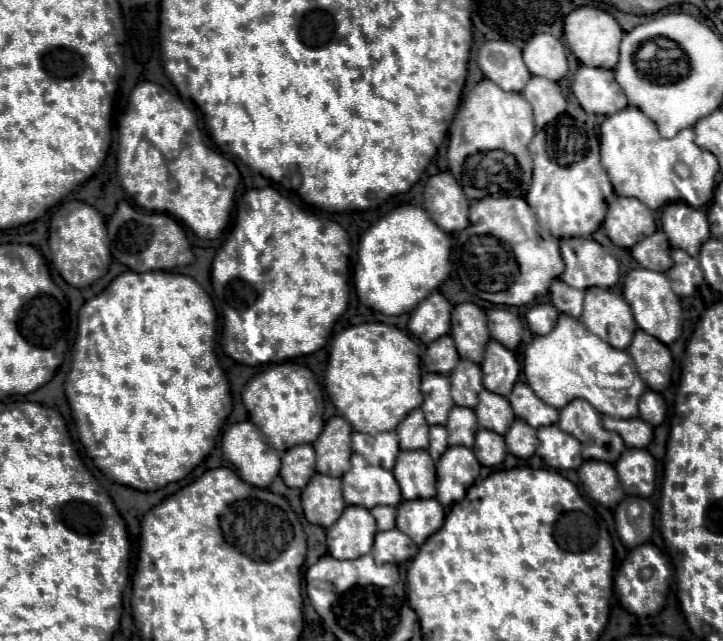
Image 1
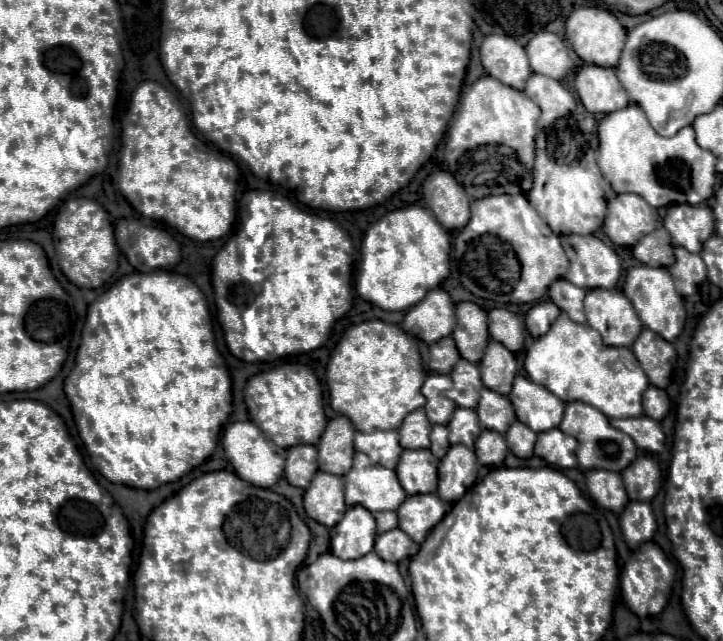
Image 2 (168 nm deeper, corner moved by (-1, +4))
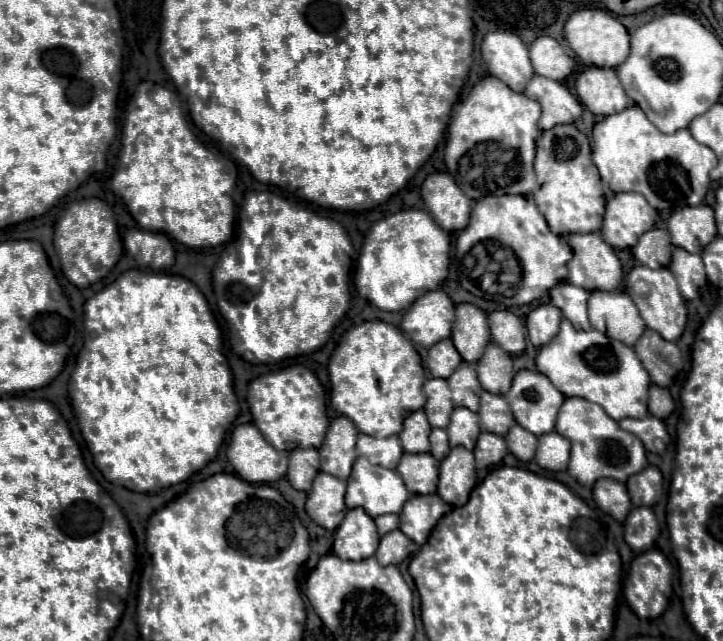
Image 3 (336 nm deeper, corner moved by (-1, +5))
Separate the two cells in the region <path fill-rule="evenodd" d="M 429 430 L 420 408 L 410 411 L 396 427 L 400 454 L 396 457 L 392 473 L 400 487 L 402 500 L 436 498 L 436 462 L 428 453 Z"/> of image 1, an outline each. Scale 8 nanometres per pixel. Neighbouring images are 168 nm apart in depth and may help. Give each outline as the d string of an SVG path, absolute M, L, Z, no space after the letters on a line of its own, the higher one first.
M423 410L410 411L396 427L400 450L428 450L429 430Z
M400 450L392 473L400 487L402 500L436 498L436 462L428 450Z

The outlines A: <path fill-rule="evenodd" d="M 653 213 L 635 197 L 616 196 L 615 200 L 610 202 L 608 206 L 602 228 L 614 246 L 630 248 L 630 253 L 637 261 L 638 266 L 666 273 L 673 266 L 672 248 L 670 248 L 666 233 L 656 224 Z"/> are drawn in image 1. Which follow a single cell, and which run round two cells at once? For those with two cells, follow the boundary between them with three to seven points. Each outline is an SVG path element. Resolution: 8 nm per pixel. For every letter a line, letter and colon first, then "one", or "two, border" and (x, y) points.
A: two, border (659, 227), (655, 232), (645, 236), (630, 248)

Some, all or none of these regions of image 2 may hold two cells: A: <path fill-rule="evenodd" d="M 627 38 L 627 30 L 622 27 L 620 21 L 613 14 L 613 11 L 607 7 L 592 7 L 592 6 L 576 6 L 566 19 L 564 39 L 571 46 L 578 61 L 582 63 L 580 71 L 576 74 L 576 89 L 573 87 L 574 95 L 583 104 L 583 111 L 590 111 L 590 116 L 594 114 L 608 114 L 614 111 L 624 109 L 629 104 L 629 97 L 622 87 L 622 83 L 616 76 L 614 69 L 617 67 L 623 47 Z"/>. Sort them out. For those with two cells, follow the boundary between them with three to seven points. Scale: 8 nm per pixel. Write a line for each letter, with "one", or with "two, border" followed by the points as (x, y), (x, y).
A: two, border (582, 64), (592, 63), (609, 67)

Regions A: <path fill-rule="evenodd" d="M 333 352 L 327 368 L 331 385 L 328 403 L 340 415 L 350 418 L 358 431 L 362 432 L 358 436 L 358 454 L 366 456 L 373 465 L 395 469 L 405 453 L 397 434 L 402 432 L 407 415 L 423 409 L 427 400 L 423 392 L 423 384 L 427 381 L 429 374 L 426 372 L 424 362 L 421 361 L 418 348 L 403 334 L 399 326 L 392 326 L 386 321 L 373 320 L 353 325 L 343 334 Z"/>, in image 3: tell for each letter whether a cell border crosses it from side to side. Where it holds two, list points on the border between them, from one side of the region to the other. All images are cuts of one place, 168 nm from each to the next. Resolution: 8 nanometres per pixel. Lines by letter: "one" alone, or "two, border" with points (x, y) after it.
A: two, border (362, 434), (366, 433), (375, 437), (396, 435)

